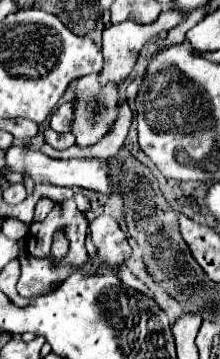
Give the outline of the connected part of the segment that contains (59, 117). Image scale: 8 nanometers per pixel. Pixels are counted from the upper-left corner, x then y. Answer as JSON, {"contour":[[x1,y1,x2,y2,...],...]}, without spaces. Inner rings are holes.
{"contour":[[70,102,68,104,62,104,56,108,56,112,52,114,52,120,50,120,50,126,56,130,56,132,70,132,72,130,72,106]]}

